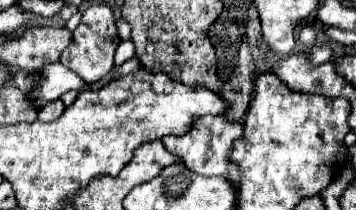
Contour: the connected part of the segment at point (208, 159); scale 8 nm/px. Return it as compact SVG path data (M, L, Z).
M203 116L193 122L193 128L187 134L167 136L163 138L163 144L169 152L179 156L187 168L195 170L197 174L203 174L203 176L225 176L227 174L227 178L235 186L239 186L239 170L235 162L231 162L231 146L237 138L241 138L241 134L243 134L243 126L235 120L229 120L225 116Z

